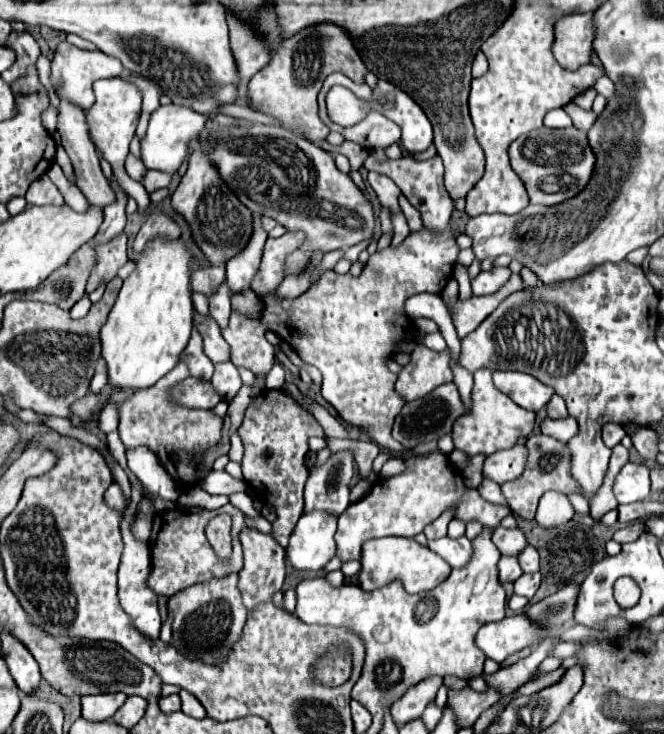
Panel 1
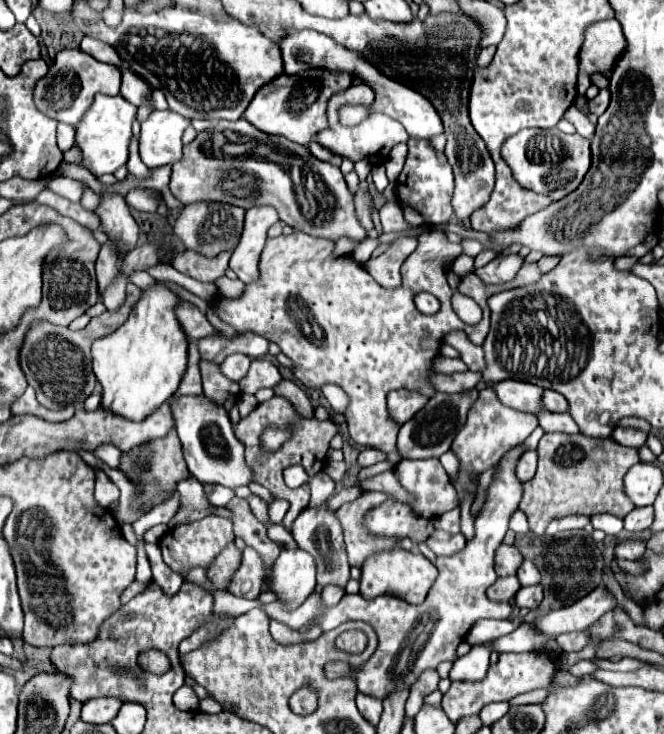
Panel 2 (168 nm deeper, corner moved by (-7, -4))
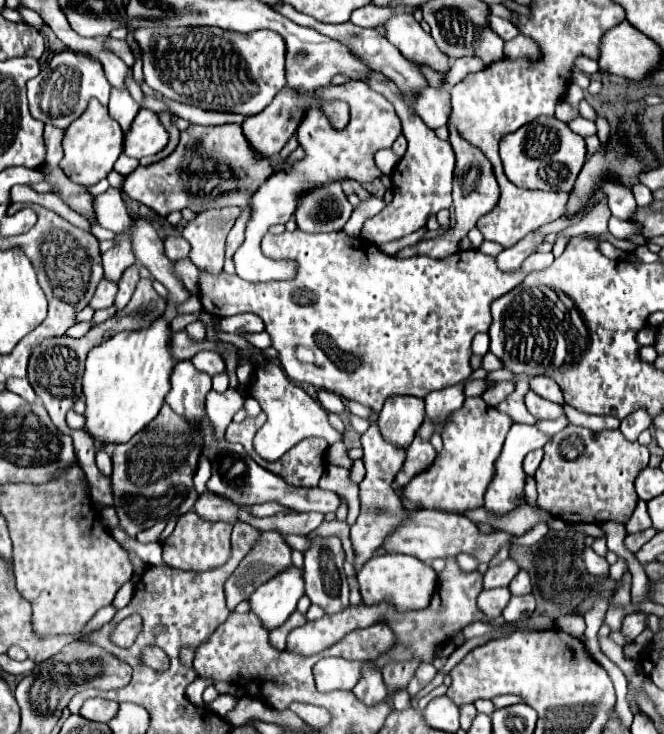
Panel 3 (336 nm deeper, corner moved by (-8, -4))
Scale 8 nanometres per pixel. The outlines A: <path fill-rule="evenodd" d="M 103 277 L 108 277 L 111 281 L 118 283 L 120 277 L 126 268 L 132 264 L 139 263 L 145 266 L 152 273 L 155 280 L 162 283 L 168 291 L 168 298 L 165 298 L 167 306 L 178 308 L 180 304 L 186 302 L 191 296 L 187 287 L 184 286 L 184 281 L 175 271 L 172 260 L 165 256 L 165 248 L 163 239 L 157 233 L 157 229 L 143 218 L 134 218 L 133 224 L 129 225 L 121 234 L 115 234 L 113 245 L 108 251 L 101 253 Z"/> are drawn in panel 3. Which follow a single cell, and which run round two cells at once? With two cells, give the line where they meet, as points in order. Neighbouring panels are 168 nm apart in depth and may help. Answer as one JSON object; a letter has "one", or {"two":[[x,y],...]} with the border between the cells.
{"A":{"two":[[133,223],[134,257],[137,262]]}}

